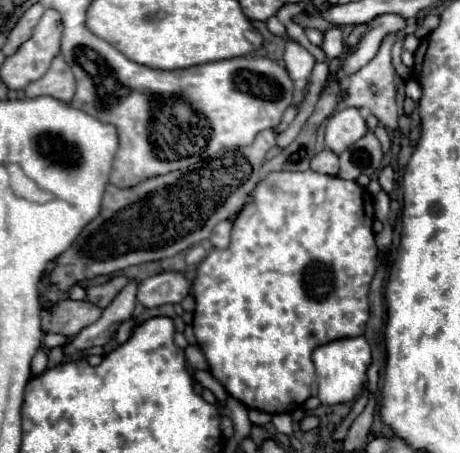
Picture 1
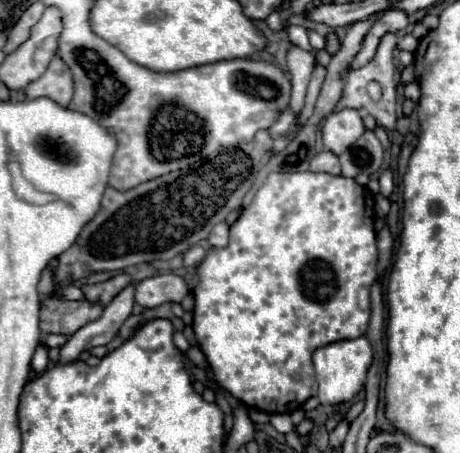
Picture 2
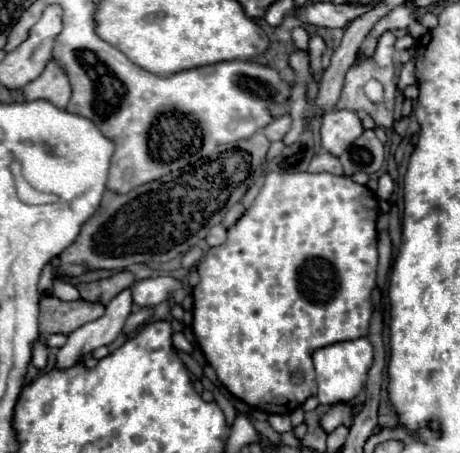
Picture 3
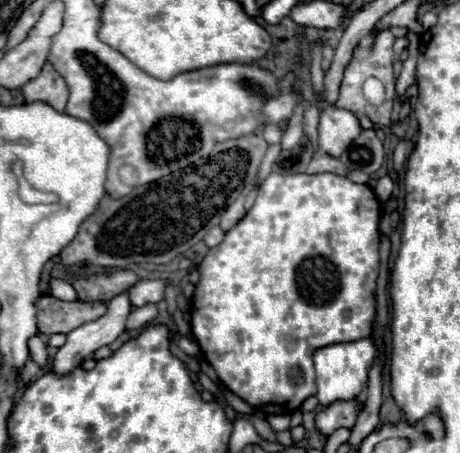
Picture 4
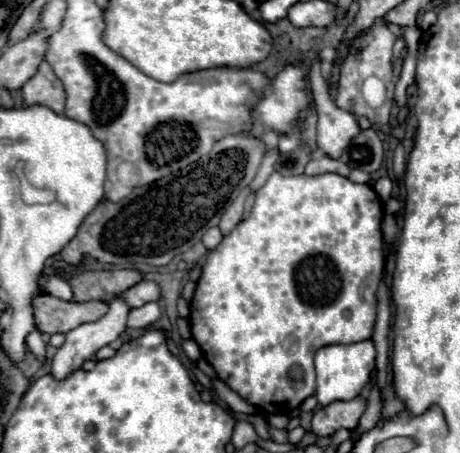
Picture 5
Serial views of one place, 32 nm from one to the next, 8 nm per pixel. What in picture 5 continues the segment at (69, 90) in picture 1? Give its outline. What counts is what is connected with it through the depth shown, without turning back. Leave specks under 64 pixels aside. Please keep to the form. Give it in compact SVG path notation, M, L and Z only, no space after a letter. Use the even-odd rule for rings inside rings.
M44 62L40 66L38 74L22 86L22 96L24 96L26 106L44 104L44 106L52 108L54 112L60 112L60 114L64 112L66 90L48 62Z

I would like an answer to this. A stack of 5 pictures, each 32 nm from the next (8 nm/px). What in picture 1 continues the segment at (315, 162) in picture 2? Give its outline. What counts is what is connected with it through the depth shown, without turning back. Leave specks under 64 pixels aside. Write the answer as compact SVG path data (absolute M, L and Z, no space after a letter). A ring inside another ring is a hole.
M324 150L312 158L310 168L322 174L338 174L338 156L332 150Z

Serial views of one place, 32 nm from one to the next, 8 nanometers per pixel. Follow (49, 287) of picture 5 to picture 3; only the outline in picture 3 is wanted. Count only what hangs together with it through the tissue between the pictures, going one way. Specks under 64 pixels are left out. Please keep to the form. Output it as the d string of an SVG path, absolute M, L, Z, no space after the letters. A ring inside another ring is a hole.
M54 280L54 292L52 294L60 300L80 300L78 288L74 284L62 282L62 280Z

